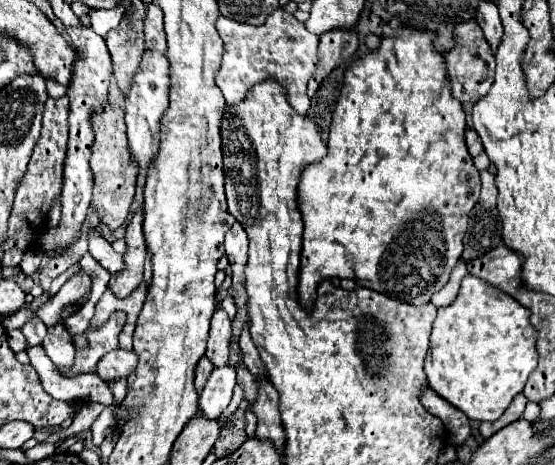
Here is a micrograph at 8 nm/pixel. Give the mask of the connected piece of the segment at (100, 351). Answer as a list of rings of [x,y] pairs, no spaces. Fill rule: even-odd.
[[[116,311],[100,329],[92,329],[86,333],[88,347],[84,349],[84,359],[80,359],[80,349],[76,349],[74,365],[68,369],[60,369],[60,375],[64,377],[76,377],[80,373],[94,373],[96,371],[96,361],[104,357],[108,351],[118,347],[118,335],[124,327],[126,315],[122,311]]]

